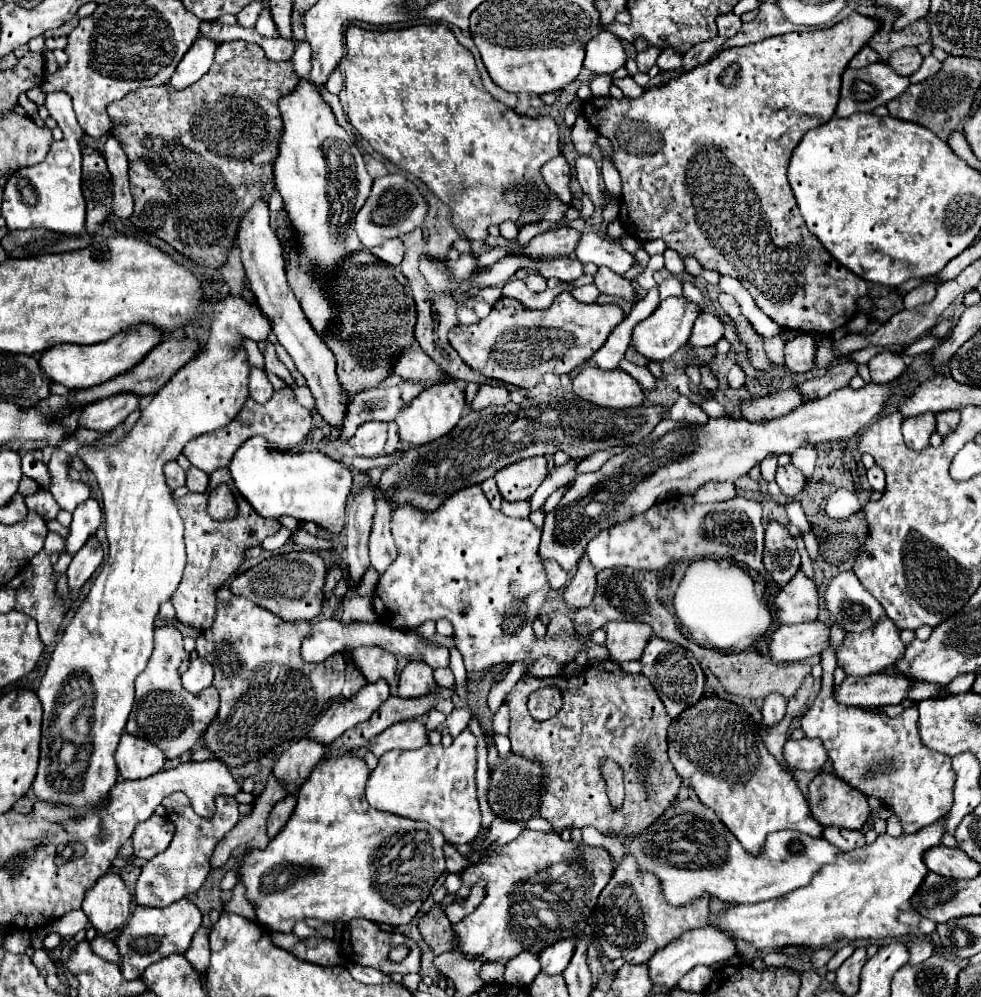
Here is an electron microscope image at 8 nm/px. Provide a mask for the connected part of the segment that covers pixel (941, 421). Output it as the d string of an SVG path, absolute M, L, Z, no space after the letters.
M945 410L945 412L937 412L935 414L937 420L937 432L941 436L947 436L949 432L953 432L959 424L959 410Z

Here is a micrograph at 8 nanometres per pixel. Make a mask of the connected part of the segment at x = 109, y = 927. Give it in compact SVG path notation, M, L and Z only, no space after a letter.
M103 874L87 890L83 912L99 932L115 932L131 916L133 894L119 874Z

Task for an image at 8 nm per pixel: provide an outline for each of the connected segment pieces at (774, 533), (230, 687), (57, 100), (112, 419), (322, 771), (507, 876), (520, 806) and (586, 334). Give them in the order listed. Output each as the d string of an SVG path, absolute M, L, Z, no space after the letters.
M775 520L765 524L763 564L771 574L773 582L777 582L779 586L785 586L787 580L793 578L801 566L793 534L787 526Z
M229 586L217 588L215 594L215 622L197 638L197 654L213 666L213 686L217 688L221 698L219 714L207 728L205 742L215 758L225 762L227 766L241 766L269 754L279 744L303 738L305 732L309 732L309 728L317 722L317 716L321 716L321 712L325 712L325 708L341 696L341 688L345 682L345 662L341 660L341 654L333 654L321 664L305 664L299 656L299 648L303 638L309 634L311 622L285 622L273 612L259 608L251 600L235 596Z
M49 92L45 100L49 114L57 120L63 130L63 140L53 142L47 158L41 164L19 168L7 178L3 188L3 212L9 230L45 228L67 236L85 234L85 198L81 190L81 126L75 120L71 100L65 92Z
M117 394L101 402L85 406L79 414L79 428L89 430L113 430L119 426L135 408L139 406L139 396L135 394Z
M353 752L341 756L325 756L313 768L309 780L297 792L297 806L285 828L269 842L265 850L251 850L239 866L239 878L245 882L247 898L259 912L261 924L279 928L285 920L319 918L325 922L367 918L377 924L407 924L429 896L431 886L445 872L443 844L447 842L433 826L379 812L365 800L365 784L369 768L363 758Z
M523 830L519 838L509 844L495 848L489 858L481 864L469 866L461 880L465 886L473 888L477 882L485 882L485 898L475 908L473 914L465 916L459 924L453 924L453 932L457 936L457 952L479 958L481 962L497 962L497 960L511 960L521 952L539 954L543 948L559 942L559 940L573 940L583 934L587 918L591 916L597 896L605 888L613 874L613 862L605 848L593 846L577 846L575 842L561 840L555 832L533 832Z
M509 754L505 760L497 760L495 768L491 770L491 786L489 786L489 804L495 814L513 818L513 820L527 820L537 816L537 804L541 794L541 766L533 764L521 756Z
M571 292L555 296L553 304L545 310L531 310L519 300L503 296L487 318L471 326L457 324L449 332L449 342L461 360L479 374L519 388L533 388L543 374L569 374L589 360L623 318L617 304L583 304Z

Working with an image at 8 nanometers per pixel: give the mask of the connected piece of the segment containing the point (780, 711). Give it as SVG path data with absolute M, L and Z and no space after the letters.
M769 696L769 698L765 698L763 708L761 708L761 722L765 726L775 726L777 722L783 720L785 708L787 708L787 700L783 696Z

